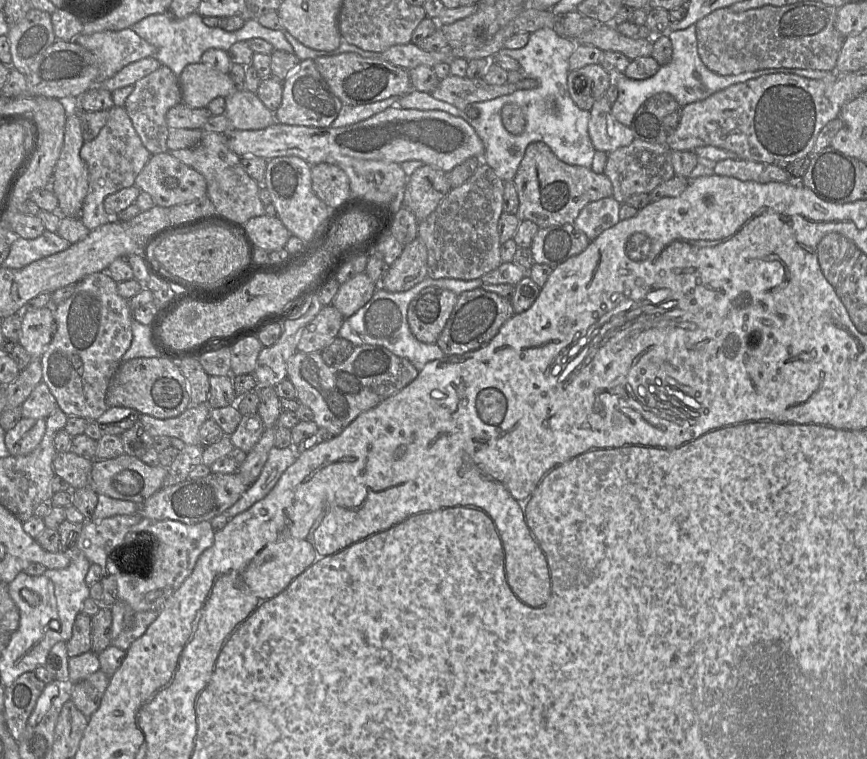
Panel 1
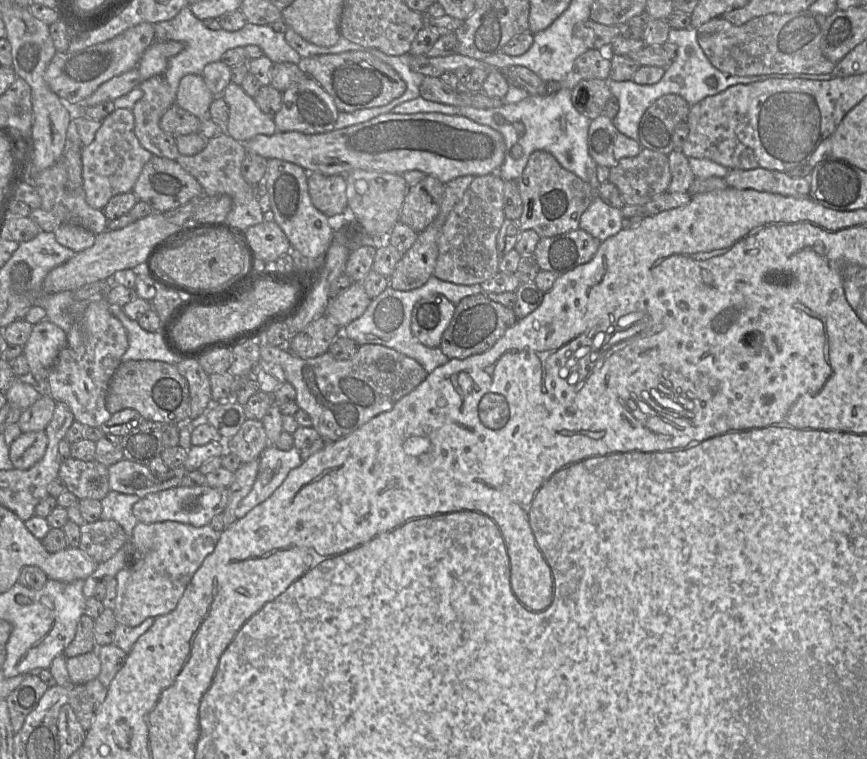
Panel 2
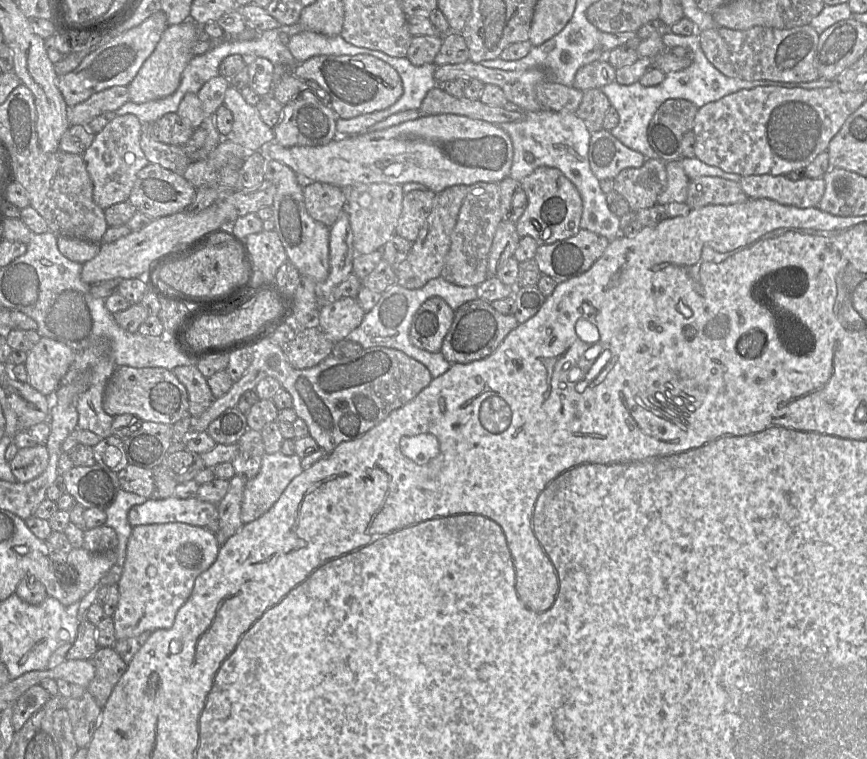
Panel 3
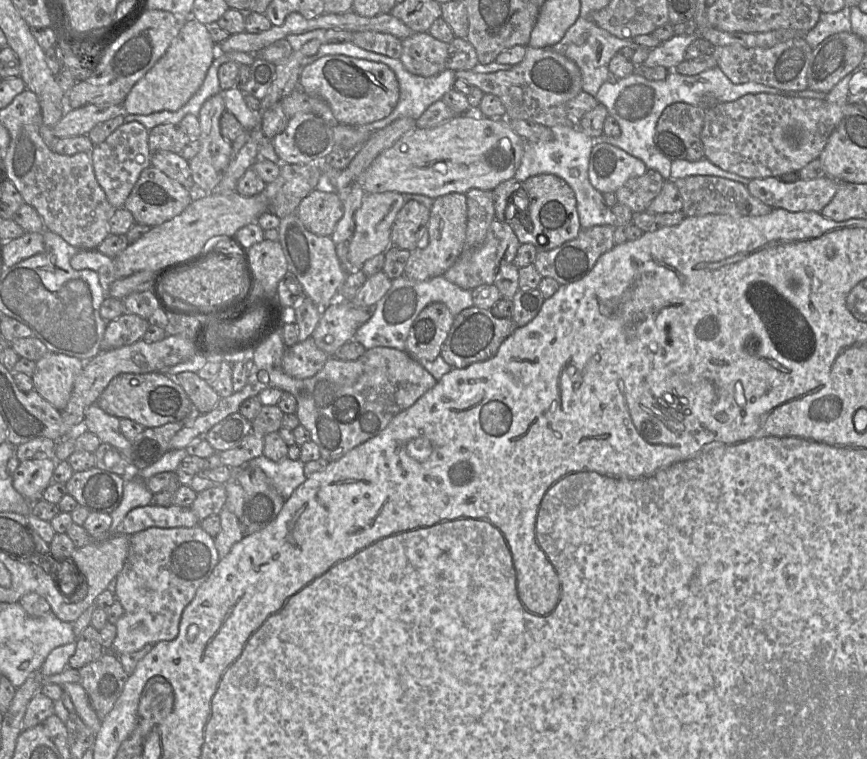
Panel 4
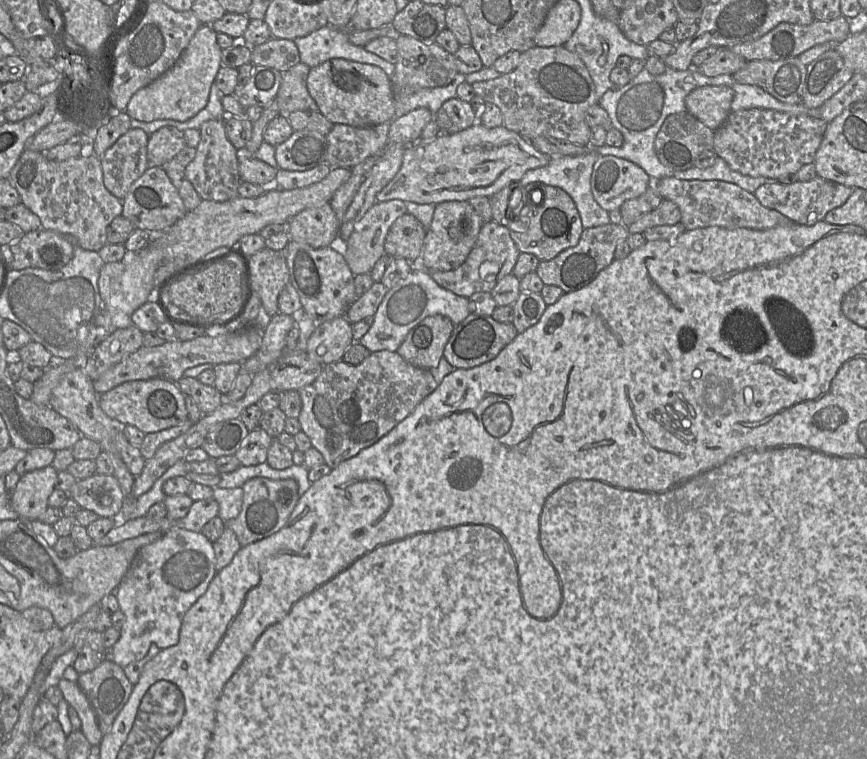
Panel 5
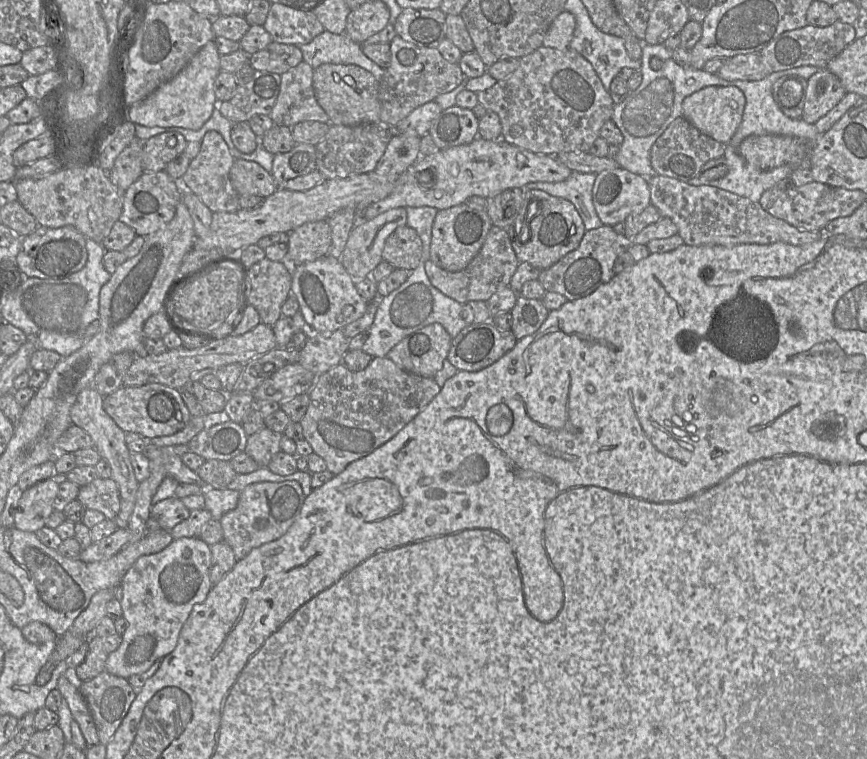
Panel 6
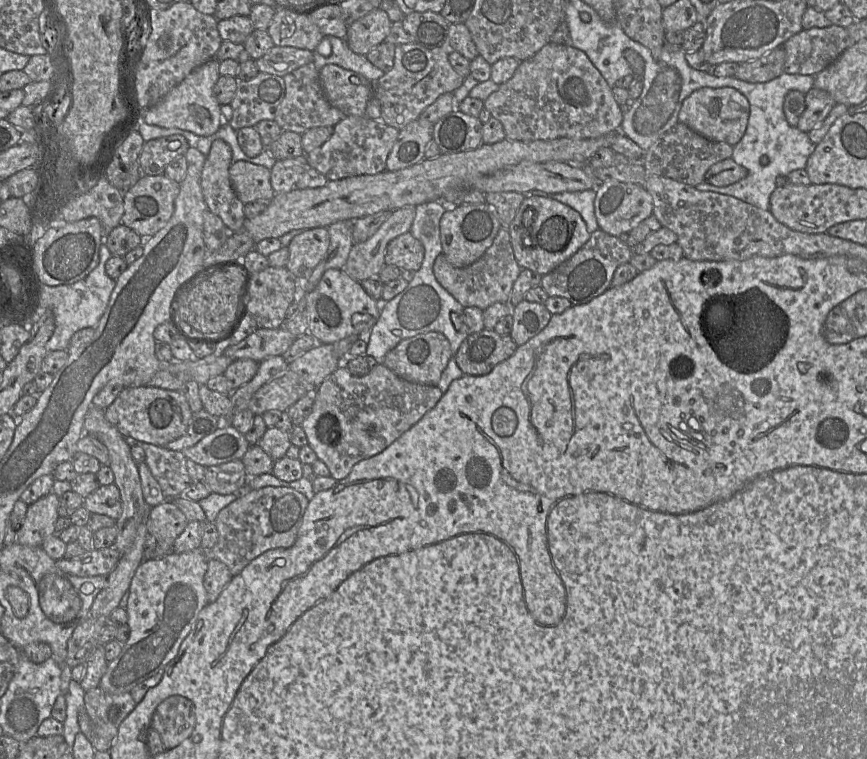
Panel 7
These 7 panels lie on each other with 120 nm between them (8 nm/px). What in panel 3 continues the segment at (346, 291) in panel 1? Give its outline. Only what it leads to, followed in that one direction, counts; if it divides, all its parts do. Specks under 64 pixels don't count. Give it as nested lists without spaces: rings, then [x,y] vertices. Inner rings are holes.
[[[345,297],[323,303],[318,317],[318,327],[333,342],[347,339],[351,331],[362,322],[366,312],[357,297]]]

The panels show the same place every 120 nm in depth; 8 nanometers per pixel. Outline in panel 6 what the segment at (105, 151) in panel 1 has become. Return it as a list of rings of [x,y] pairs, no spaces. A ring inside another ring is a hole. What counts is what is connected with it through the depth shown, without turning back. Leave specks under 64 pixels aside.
[[[135,137],[131,143],[118,155],[113,168],[109,172],[111,182],[124,192],[143,173],[142,140]]]

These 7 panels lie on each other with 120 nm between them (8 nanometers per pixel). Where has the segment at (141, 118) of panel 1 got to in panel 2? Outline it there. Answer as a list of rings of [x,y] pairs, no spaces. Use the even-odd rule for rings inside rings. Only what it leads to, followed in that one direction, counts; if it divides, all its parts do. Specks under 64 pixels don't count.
[[[155,75],[140,83],[139,87],[143,91],[143,96],[132,108],[134,115],[134,133],[141,146],[151,152],[154,156],[177,160],[180,153],[178,151],[175,137],[166,133],[160,127],[160,120],[168,108],[176,103],[176,95],[171,89],[163,75]]]

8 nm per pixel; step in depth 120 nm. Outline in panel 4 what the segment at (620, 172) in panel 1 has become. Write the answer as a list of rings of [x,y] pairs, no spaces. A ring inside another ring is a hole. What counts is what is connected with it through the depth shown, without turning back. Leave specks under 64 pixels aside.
[[[648,169],[642,176],[627,180],[615,192],[617,201],[628,206],[634,213],[644,212],[660,193],[664,181],[659,172]]]

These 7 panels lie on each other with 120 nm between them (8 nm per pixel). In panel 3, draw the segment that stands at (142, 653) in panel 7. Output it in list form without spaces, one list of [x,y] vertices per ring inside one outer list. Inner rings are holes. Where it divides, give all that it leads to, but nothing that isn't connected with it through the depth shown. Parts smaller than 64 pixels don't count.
[[[182,522],[147,524],[133,527],[128,540],[123,567],[118,570],[119,602],[113,615],[116,641],[131,638],[145,631],[169,629],[173,626],[178,610],[189,599],[196,578],[217,559],[220,545],[216,534],[206,527]]]

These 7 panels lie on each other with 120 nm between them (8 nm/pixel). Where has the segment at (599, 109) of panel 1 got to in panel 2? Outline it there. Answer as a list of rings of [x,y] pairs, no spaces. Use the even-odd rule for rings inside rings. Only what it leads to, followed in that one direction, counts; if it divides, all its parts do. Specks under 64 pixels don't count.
[[[604,114],[590,121],[587,143],[596,164],[608,168],[616,166],[622,158],[637,156],[643,149],[638,141],[619,132]]]

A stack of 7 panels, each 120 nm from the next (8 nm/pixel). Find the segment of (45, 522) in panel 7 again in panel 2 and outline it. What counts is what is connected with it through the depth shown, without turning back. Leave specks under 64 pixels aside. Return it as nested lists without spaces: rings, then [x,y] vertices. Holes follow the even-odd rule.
[[[45,430],[21,433],[9,446],[9,457],[16,469],[27,470],[45,454],[48,438]]]

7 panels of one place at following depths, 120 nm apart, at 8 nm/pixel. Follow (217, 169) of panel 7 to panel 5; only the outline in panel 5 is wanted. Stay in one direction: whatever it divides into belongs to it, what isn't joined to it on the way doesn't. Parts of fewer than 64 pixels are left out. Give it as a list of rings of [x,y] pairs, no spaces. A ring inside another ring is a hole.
[[[208,120],[200,127],[200,141],[194,159],[186,166],[185,175],[203,200],[224,202],[238,195],[241,178],[238,170],[239,151],[226,135],[223,120]]]

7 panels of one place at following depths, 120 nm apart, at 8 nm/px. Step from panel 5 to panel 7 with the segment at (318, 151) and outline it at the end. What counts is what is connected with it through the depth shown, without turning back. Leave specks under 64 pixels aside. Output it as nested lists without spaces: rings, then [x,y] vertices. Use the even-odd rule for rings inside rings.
[[[305,154],[277,160],[271,169],[271,186],[275,194],[289,192],[296,188],[296,182],[309,168]]]

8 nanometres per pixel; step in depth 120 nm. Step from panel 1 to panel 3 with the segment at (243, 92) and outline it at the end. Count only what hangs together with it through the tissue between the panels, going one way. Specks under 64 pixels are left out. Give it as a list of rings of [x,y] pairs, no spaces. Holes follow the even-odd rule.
[[[234,86],[227,88],[224,105],[232,112],[233,126],[230,136],[223,138],[233,139],[248,152],[256,152],[264,144],[275,141],[273,128],[263,122],[256,107],[247,103]]]

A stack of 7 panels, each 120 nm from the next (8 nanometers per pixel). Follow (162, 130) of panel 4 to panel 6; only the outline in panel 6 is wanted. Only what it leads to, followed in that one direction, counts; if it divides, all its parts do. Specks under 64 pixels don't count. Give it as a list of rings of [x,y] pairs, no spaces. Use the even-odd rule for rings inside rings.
[[[164,132],[143,142],[143,172],[165,171],[167,164],[184,152],[187,141],[177,132]]]

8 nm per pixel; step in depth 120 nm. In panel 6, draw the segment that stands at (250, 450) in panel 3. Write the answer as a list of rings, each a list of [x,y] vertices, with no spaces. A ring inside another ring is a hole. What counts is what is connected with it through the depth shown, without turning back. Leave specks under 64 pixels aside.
[[[294,480],[283,482],[257,482],[247,485],[239,496],[235,509],[220,519],[223,541],[233,550],[236,560],[246,557],[251,550],[280,538],[298,519],[305,494],[301,485]]]

